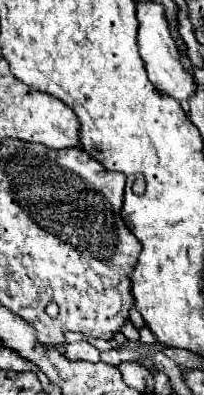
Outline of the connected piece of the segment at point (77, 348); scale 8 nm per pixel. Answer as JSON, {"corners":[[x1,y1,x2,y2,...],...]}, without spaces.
{"corners":[[71,343,71,345,65,345,63,347,63,355,69,361,91,361,91,363,99,361,99,351,93,345,89,345,89,343]]}

